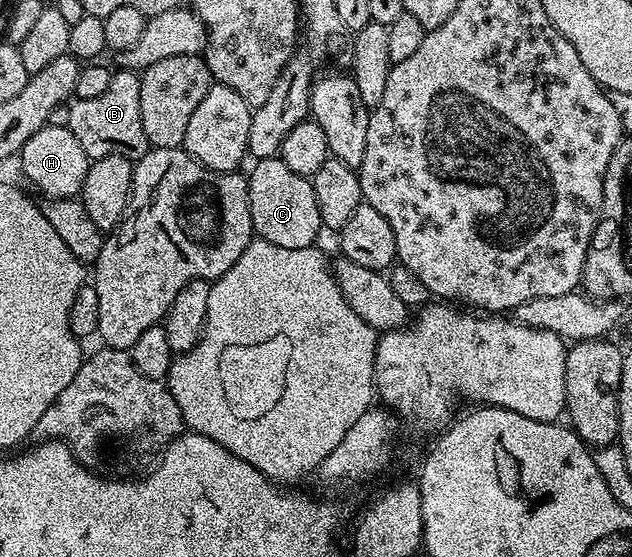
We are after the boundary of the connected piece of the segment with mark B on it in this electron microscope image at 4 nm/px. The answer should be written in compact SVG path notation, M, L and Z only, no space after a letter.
M127 69L112 71L110 85L98 97L76 99L70 106L68 127L78 137L78 145L89 160L121 155L130 160L141 159L150 149L146 129L142 129L140 108L140 75Z

